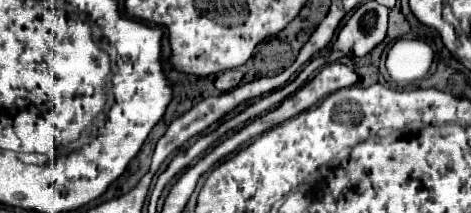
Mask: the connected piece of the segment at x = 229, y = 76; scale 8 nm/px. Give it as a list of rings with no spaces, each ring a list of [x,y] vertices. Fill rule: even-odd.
[[[225,70],[225,72],[221,72],[221,74],[217,76],[215,86],[217,86],[221,92],[227,92],[227,90],[235,88],[235,86],[241,82],[241,78],[243,78],[243,74],[241,74],[239,70]]]

